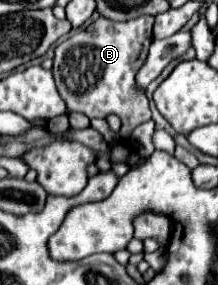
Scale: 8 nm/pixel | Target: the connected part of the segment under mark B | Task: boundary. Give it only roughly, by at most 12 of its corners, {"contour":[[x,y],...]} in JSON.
{"contour":[[153,16],[97,18],[55,48],[69,112],[151,118],[135,74]]}

